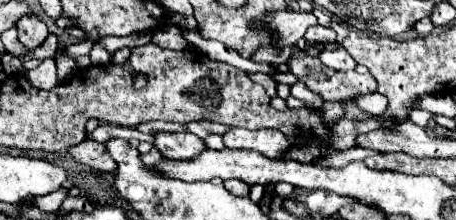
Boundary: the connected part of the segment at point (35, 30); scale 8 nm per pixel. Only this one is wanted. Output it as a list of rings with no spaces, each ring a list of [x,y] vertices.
[[[39,17],[19,19],[17,29],[19,29],[19,41],[27,51],[35,51],[37,47],[41,47],[43,41],[47,39],[47,35],[49,35],[45,23]]]

